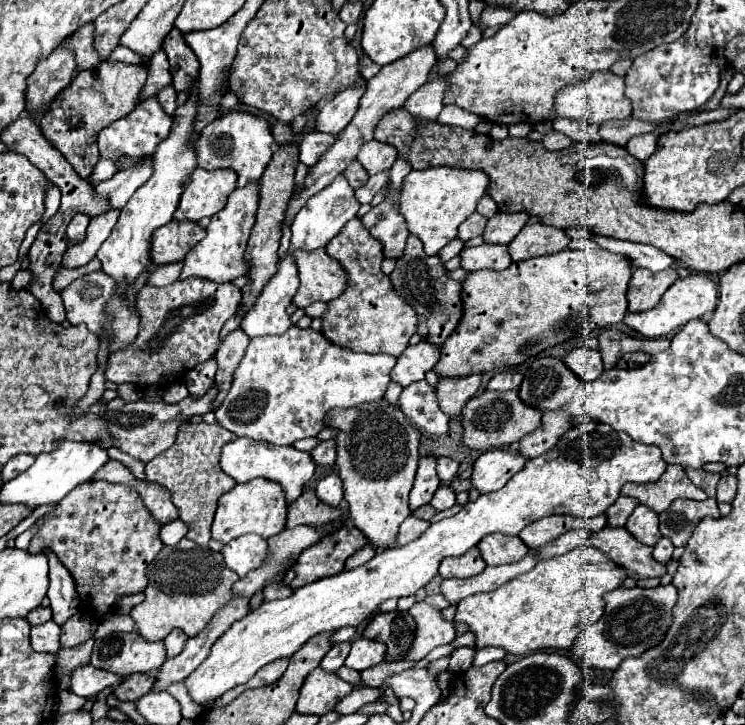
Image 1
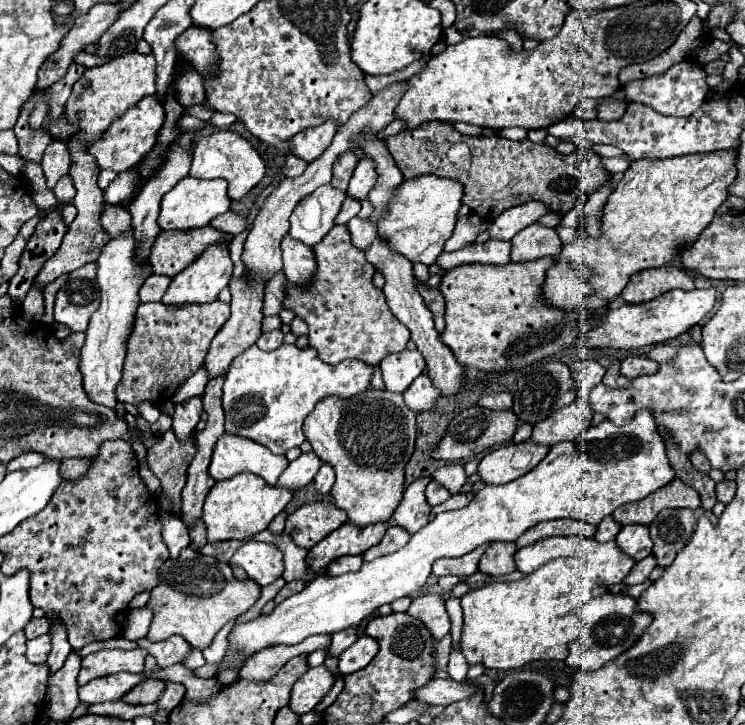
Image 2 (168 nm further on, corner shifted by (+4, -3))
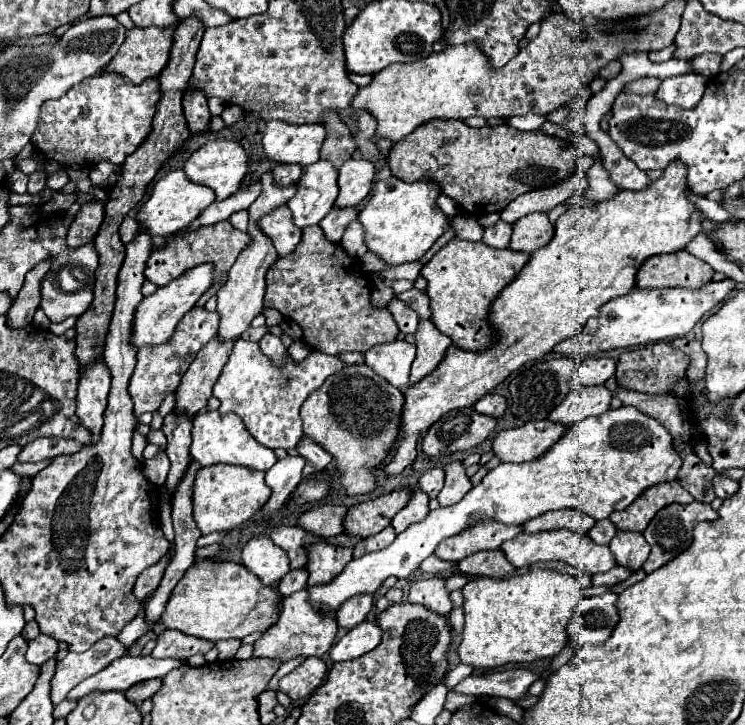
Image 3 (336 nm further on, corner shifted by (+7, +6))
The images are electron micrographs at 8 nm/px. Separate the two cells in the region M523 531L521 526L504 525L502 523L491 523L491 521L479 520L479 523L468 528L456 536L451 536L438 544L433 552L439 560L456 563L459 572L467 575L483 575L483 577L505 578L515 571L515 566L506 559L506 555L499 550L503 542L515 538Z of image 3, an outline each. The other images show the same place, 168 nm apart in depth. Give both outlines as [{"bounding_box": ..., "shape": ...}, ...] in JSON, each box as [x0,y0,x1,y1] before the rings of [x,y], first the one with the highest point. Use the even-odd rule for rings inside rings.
[{"bounding_box":[433,520,522,563],"shape":[[[479,520],[468,530],[443,540],[433,554],[439,560],[458,563],[476,552],[499,549],[503,542],[515,538],[522,531],[521,526]]]},{"bounding_box":[457,549,515,578],"shape":[[[499,549],[476,552],[457,564],[461,574],[483,575],[491,578],[505,578],[515,571],[515,566]]]}]

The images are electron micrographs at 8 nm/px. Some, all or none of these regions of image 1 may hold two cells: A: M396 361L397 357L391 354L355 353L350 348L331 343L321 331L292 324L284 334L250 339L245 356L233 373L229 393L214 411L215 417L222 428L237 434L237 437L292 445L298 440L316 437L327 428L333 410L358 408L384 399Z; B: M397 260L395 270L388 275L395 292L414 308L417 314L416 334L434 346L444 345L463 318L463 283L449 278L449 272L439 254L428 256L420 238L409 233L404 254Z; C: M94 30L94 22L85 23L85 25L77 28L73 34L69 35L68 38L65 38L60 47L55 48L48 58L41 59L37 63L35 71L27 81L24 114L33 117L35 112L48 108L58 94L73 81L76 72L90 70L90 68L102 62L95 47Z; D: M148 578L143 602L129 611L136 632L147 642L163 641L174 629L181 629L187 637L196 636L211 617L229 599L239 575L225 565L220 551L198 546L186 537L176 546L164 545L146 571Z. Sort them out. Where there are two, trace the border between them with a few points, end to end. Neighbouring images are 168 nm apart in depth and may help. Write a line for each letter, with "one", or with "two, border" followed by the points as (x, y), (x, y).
A: one
B: one
C: two, border (60, 47), (67, 46), (73, 52), (75, 69), (77, 71)
D: one

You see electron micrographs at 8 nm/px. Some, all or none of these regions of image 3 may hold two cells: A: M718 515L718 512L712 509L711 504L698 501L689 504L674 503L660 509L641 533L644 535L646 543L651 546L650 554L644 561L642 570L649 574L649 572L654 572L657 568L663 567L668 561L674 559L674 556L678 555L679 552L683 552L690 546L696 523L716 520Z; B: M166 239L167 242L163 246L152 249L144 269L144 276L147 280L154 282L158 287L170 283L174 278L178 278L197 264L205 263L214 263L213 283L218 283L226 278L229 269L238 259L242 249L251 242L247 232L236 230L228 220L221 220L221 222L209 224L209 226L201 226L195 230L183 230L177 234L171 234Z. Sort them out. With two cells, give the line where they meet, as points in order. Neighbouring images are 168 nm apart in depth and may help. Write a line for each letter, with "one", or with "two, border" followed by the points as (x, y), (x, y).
A: one
B: one

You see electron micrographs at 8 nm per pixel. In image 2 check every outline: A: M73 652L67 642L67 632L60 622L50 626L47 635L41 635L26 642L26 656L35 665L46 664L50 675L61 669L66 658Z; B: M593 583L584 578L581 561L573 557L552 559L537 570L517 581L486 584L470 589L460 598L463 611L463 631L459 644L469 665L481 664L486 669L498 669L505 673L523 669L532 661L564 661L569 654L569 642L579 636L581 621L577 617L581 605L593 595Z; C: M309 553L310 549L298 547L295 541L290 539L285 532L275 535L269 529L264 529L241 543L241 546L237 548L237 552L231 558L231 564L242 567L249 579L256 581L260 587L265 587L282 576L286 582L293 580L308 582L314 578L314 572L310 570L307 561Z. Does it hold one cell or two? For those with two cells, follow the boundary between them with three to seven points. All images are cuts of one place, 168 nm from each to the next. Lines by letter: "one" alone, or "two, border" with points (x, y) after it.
A: two, border (48, 633), (51, 647), (45, 661), (46, 663)
B: one
C: two, border (249, 539), (270, 542), (276, 547), (282, 554), (282, 575)

